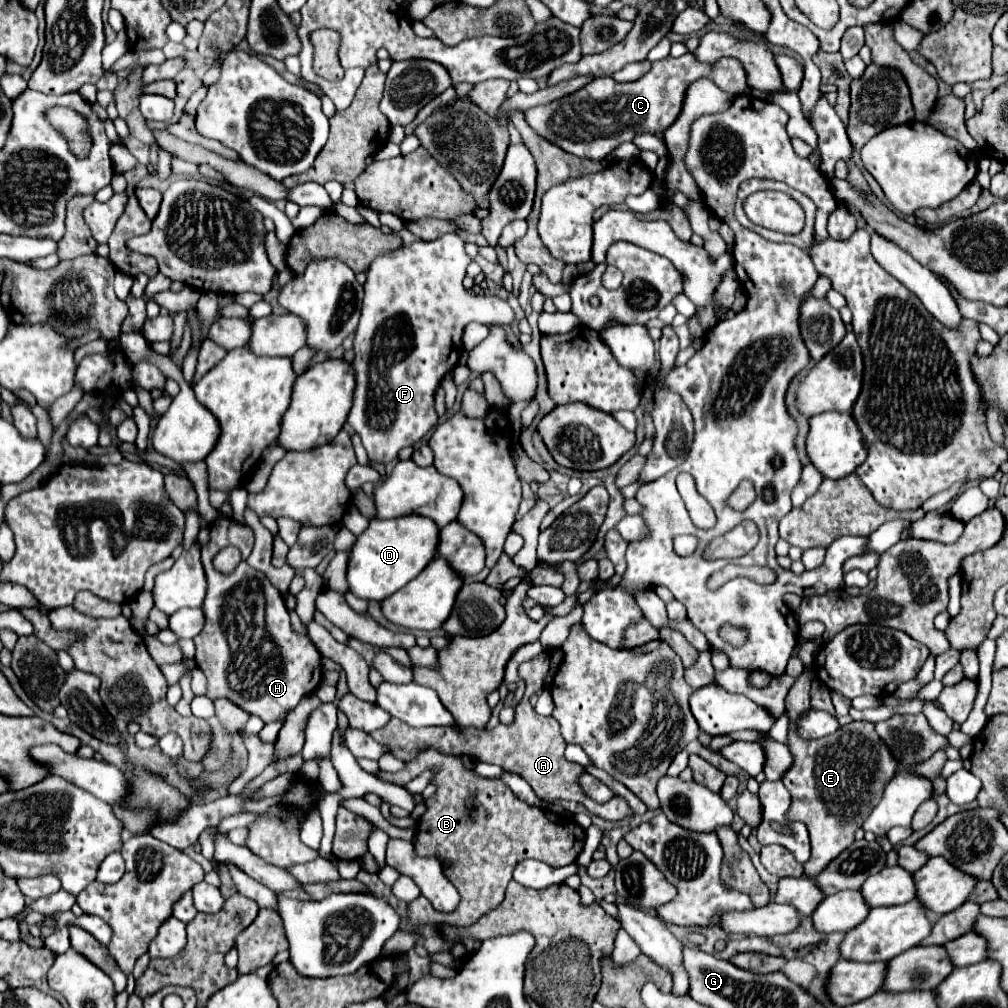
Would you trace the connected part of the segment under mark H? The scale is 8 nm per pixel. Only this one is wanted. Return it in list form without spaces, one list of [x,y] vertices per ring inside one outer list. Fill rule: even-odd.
[[[218,516],[210,524],[210,540],[202,546],[202,564],[208,578],[208,594],[204,600],[204,614],[206,626],[194,638],[196,642],[196,664],[208,678],[208,698],[228,698],[240,708],[250,714],[258,714],[266,724],[274,722],[282,712],[296,708],[302,698],[315,691],[322,681],[322,673],[317,669],[321,667],[322,656],[316,652],[316,646],[308,636],[300,636],[292,630],[288,610],[284,606],[282,594],[270,584],[270,580],[248,566],[246,558],[250,556],[254,546],[254,532],[250,526],[240,524],[232,518]],[[220,546],[236,546],[242,552],[242,560],[234,572],[222,574],[212,566],[212,558],[222,550]]]

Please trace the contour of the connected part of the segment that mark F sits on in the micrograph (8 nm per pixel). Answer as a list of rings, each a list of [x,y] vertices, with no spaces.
[[[444,234],[438,240],[416,240],[410,246],[378,256],[364,284],[364,306],[360,324],[354,338],[354,368],[356,392],[348,424],[360,434],[370,462],[388,464],[404,446],[416,444],[426,432],[436,426],[438,414],[434,410],[434,394],[442,378],[458,364],[462,354],[462,330],[468,322],[480,320],[482,324],[510,324],[514,312],[508,302],[500,298],[476,298],[466,294],[462,280],[472,258],[464,250],[464,240],[456,234]]]

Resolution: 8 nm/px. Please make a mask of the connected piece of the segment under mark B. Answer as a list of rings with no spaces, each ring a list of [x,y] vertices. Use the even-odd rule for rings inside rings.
[[[422,748],[422,752],[414,760],[406,763],[404,770],[398,772],[378,770],[374,776],[382,781],[404,787],[424,770],[436,770],[434,778],[430,780],[430,784],[436,786],[436,792],[426,800],[428,810],[420,818],[420,824],[418,824],[416,852],[420,856],[436,856],[440,862],[444,862],[444,860],[452,862],[452,868],[444,866],[444,874],[458,888],[462,900],[460,900],[460,908],[456,908],[456,912],[444,916],[444,914],[436,912],[428,904],[428,900],[424,900],[424,896],[416,898],[408,906],[408,920],[412,922],[412,926],[422,926],[422,924],[448,924],[448,926],[460,926],[460,928],[472,926],[478,922],[480,916],[484,916],[484,912],[490,912],[492,908],[496,908],[496,904],[500,904],[500,900],[504,900],[506,886],[512,880],[512,870],[518,862],[522,862],[526,858],[534,858],[552,868],[558,868],[558,866],[576,862],[578,854],[582,852],[584,830],[572,818],[566,818],[548,808],[530,806],[530,804],[518,800],[514,796],[514,792],[502,780],[482,778],[472,768],[464,768],[460,756],[448,756],[436,748]]]

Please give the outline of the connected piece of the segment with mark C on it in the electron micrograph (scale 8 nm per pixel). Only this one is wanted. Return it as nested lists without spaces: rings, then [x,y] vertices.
[[[688,52],[680,58],[668,56],[654,62],[650,72],[634,82],[620,84],[610,76],[596,78],[566,98],[526,110],[526,120],[540,136],[554,142],[562,150],[586,160],[604,160],[622,142],[632,142],[636,134],[656,134],[670,128],[682,110],[688,86],[700,78],[712,80],[728,94],[738,94],[740,90],[748,88],[744,68],[740,68],[738,60],[724,58],[716,64],[704,64]]]

